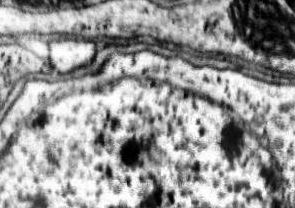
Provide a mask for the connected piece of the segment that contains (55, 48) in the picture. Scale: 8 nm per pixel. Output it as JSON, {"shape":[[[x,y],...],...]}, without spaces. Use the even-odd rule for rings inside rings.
{"shape":[[[60,39],[50,41],[50,63],[58,73],[70,73],[78,67],[92,63],[96,55],[96,43],[84,39]]]}

